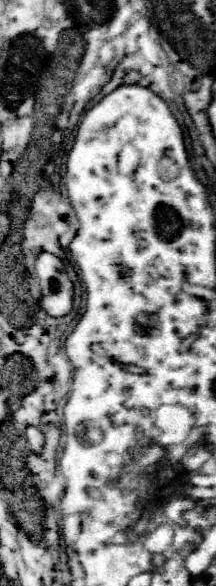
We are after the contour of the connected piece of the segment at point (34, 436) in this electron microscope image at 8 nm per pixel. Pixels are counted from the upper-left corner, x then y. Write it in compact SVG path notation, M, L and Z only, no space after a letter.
M28 427L26 429L26 437L28 437L32 453L38 455L42 451L42 447L44 447L44 435L42 435L42 431L38 427Z

